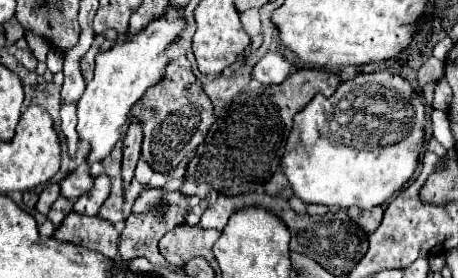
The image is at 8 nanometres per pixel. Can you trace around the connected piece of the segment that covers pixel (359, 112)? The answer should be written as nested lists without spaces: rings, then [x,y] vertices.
[[[376,70],[376,72],[368,72],[368,74],[358,74],[356,78],[348,80],[348,82],[342,82],[338,86],[338,90],[326,98],[322,94],[316,94],[312,98],[312,102],[308,102],[308,106],[298,112],[294,116],[294,126],[292,126],[292,132],[290,132],[290,138],[286,142],[286,154],[282,156],[282,168],[284,168],[284,174],[286,178],[290,180],[290,186],[294,190],[294,194],[304,200],[306,204],[324,204],[324,206],[344,206],[344,208],[350,208],[350,206],[358,206],[362,210],[370,210],[374,206],[382,206],[390,200],[390,196],[394,196],[414,174],[416,166],[418,166],[418,160],[420,160],[420,152],[426,144],[426,102],[424,102],[424,96],[420,90],[416,90],[408,80],[404,80],[400,74],[392,72],[392,70]]]

